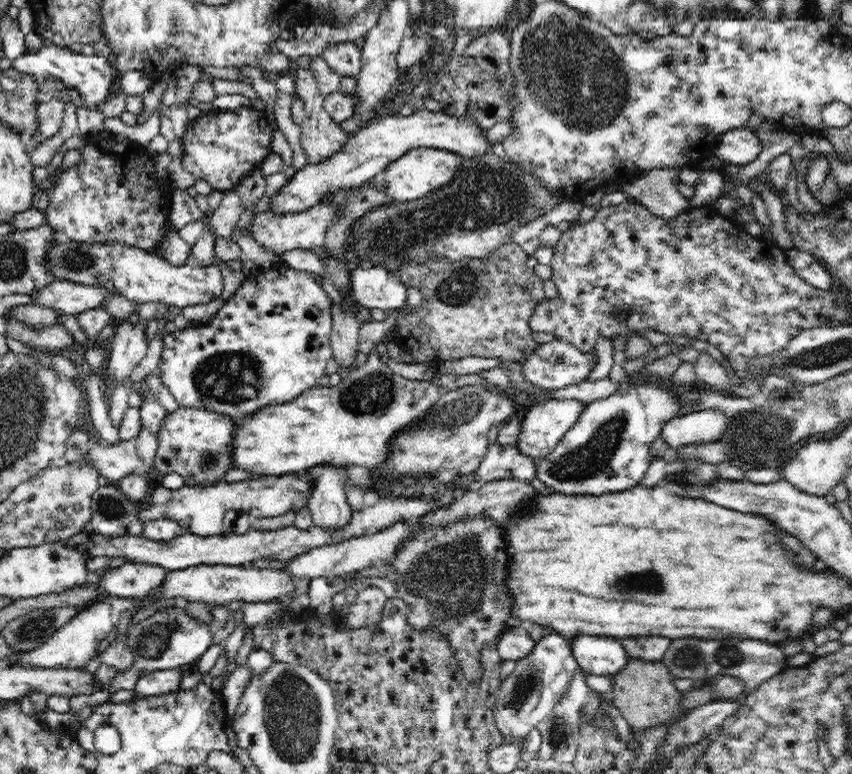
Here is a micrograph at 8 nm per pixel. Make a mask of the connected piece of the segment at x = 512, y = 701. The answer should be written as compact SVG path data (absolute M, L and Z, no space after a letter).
M549 634L536 641L528 656L516 660L513 672L503 683L500 682L498 698L493 707L495 721L502 732L526 736L552 713L579 669L576 657L572 655L572 640L579 635Z

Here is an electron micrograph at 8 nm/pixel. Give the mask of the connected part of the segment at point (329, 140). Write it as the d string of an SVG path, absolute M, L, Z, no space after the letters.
M304 54L300 58L296 59L296 74L294 77L295 97L301 98L304 102L304 109L306 111L306 116L301 123L301 138L300 142L304 149L305 155L309 162L314 164L320 164L324 158L330 158L332 154L336 154L336 151L340 150L348 140L348 134L344 133L344 129L340 127L340 123L334 121L330 115L326 114L326 109L324 109L324 99L325 95L320 92L318 83L311 73L309 67L309 60L314 57L309 54Z

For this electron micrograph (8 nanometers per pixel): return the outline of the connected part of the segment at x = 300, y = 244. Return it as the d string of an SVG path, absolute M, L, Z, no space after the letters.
M326 203L316 204L304 212L284 214L284 216L277 216L272 212L261 212L257 213L252 220L249 233L260 247L268 252L274 252L275 255L280 255L292 248L312 250L312 248L322 247L326 244L327 230L332 226L336 216L338 216L336 207Z

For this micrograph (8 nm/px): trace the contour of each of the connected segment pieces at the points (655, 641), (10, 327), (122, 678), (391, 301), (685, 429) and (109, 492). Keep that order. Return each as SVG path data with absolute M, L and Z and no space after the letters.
M633 636L619 639L628 656L652 662L660 662L671 640L665 636Z
M4 314L5 336L14 338L20 343L26 342L26 345L36 346L38 349L50 350L50 352L60 352L60 350L70 350L74 348L72 344L77 344L74 336L70 334L67 328L56 323L45 326L30 326L24 322L7 317Z
M172 605L167 610L155 612L142 620L140 624L142 632L136 644L130 644L131 652L134 652L135 662L130 668L119 672L111 680L109 692L119 692L120 690L135 690L138 680L147 675L146 672L156 672L156 670L170 670L178 667L192 666L196 664L200 657L212 645L214 629L210 628L205 622L200 622L195 618L185 615L182 607Z
M380 267L352 270L350 289L355 302L367 309L398 310L406 302L406 285L395 272Z
M700 410L672 419L659 437L670 447L683 448L692 443L716 442L728 427L729 418L721 410Z
M110 483L98 487L92 494L92 519L87 530L107 537L140 536L143 521L139 519L139 508L116 486Z

